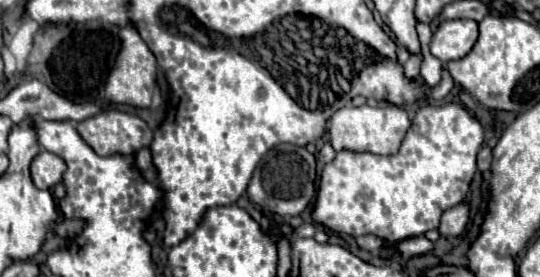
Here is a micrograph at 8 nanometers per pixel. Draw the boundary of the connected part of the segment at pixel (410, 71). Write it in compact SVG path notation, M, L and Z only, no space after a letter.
M421 55L409 57L409 61L403 65L405 77L409 77L409 79L419 79L419 67L421 67Z

